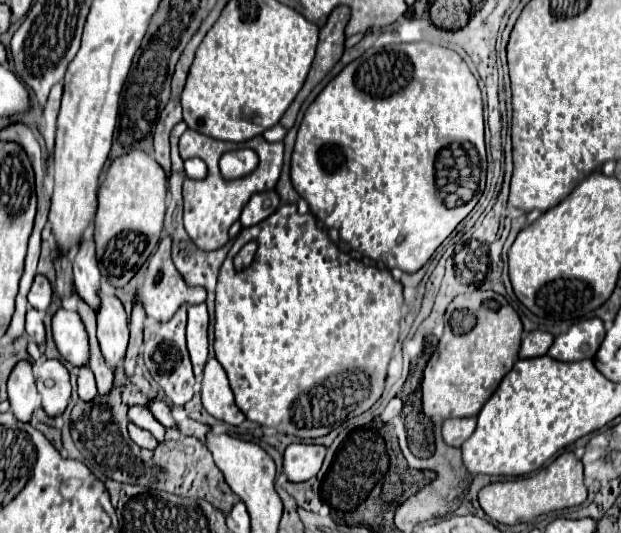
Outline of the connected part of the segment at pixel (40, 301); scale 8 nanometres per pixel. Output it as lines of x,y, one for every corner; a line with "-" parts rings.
36,275
34,283
32,283
32,289
28,293
28,303
32,309
38,309
38,311
46,311
48,305
50,305
50,297
52,297
52,289
50,289
50,283
44,275

